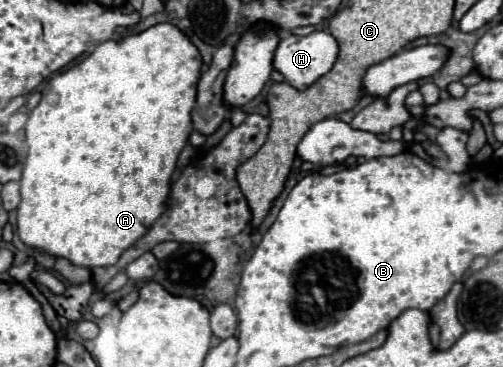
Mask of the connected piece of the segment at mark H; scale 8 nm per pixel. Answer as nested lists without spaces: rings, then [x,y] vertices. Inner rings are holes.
[[[315,30],[307,36],[285,36],[277,50],[275,50],[275,60],[273,68],[285,76],[285,82],[289,82],[297,90],[307,90],[315,80],[319,80],[323,74],[331,70],[337,58],[337,40],[325,32],[325,30]]]

